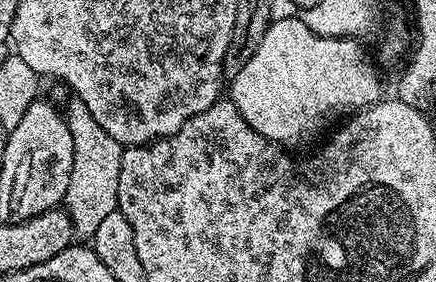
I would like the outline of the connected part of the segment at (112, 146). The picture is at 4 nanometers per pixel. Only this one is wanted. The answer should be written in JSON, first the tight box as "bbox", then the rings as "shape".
{"bbox":[63,96,125,239],"shape":[[[70,96],[68,100],[63,115],[72,133],[73,155],[71,180],[67,185],[63,207],[72,220],[74,234],[78,238],[89,239],[99,224],[118,210],[119,164],[122,163],[125,149],[96,123],[95,117],[81,99]]]}

